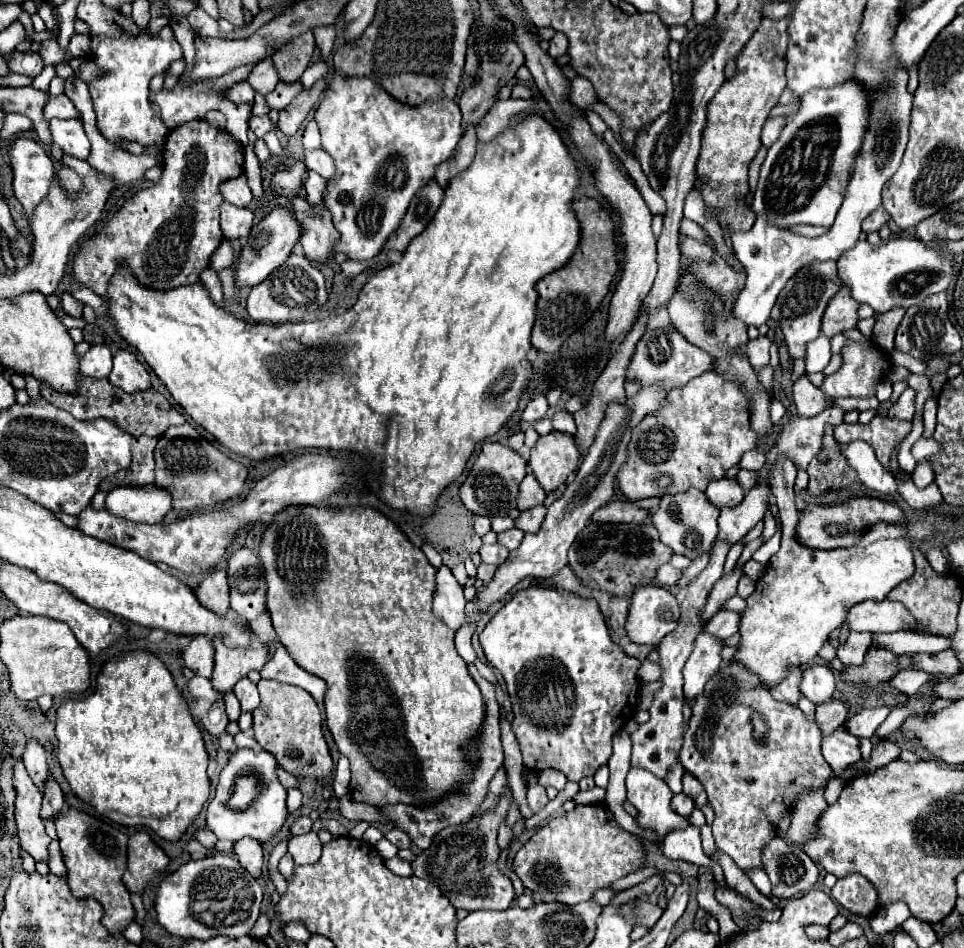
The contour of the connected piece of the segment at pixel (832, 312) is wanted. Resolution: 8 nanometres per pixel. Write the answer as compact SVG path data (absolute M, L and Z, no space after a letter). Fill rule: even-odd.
M839 289L837 295L829 301L825 315L823 315L823 325L821 325L821 333L825 337L833 337L845 329L853 329L857 323L857 303L853 303L853 297L849 295L849 291Z

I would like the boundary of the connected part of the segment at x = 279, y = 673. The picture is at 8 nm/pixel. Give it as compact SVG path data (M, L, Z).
M273 641L273 643L275 643L275 655L261 669L261 677L303 687L305 691L309 691L313 695L313 699L319 705L323 705L325 691L327 691L327 685L323 683L323 679L319 679L317 675L313 675L313 673L305 671L303 667L299 667L293 661L293 657L289 655L289 651L281 645L281 641Z

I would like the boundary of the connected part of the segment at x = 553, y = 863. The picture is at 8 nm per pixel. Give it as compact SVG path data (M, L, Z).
M577 805L575 811L565 813L561 817L551 819L543 829L539 829L515 855L513 869L521 877L525 889L529 889L539 901L559 901L565 905L575 905L581 901L589 901L591 893L603 887L609 887L619 877L639 869L643 859L637 837L623 831L609 809L603 805Z

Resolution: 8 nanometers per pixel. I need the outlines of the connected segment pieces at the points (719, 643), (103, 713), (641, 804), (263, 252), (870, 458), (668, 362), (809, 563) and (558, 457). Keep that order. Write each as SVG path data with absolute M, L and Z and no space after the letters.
M701 631L695 639L695 647L683 667L683 691L687 699L695 699L701 689L705 687L705 683L709 681L709 677L719 669L721 665L721 651L725 647L725 641L721 637L709 635L707 631Z
M127 651L119 657L113 657L109 659L103 669L99 671L97 675L97 687L95 687L95 693L89 693L87 697L83 699L67 699L59 709L57 709L57 727L55 727L55 733L57 733L57 741L59 741L59 749L57 749L57 759L61 763L61 769L63 769L63 775L67 777L71 789L77 793L77 797L81 797L83 801L91 803L97 813L109 817L111 821L119 823L119 825L125 825L125 827L149 827L153 829L159 837L167 839L167 841L175 841L179 839L185 829L193 823L193 819L201 813L205 801L209 799L209 793L211 793L211 783L209 783L209 777L207 777L207 749L205 749L205 741L203 741L203 735L199 731L199 727L195 725L193 717L189 715L189 707L187 707L187 701L183 699L183 695L179 693L179 689L175 687L175 681L171 677L171 673L167 671L167 667L163 665L163 661L155 655L151 655L149 651Z
M631 767L627 773L627 799L639 811L635 821L641 829L653 831L663 839L673 829L689 827L689 819L671 809L673 791L663 779L657 779L645 769Z
M283 207L273 209L263 221L259 221L249 239L245 241L245 245L239 251L239 261L235 267L235 285L237 287L255 287L259 285L275 267L279 267L281 263L285 263L285 259L291 255L295 243L299 241L301 235L301 227L295 219L295 215Z
M859 439L859 441L851 441L851 443L839 443L839 449L845 455L849 467L861 479L861 483L865 483L869 489L877 491L883 497L897 493L893 475L885 467L881 467L871 445L867 445L865 441Z
M655 329L655 331L647 331L637 343L631 363L627 367L627 381L637 383L639 387L657 385L661 387L661 391L671 391L679 383L687 383L693 377L701 375L703 371L711 371L711 369L713 369L713 361L709 359L709 355L703 355L699 347L691 345L679 333L671 333L667 329Z
M779 455L779 459L773 463L773 467L771 467L771 471L769 471L771 493L775 495L775 503L777 503L777 507L779 507L779 519L781 519L781 533L783 533L783 537L781 537L781 549L769 559L769 565L767 565L767 569L765 569L765 575L757 581L757 587L755 587L753 595L747 597L747 609L745 609L743 615L741 615L741 619L743 619L743 621L741 621L741 645L739 645L739 651L735 653L735 661L743 663L747 669L751 669L751 671L763 681L765 687L777 685L777 683L787 675L787 667L789 667L789 665L805 665L805 663L809 663L809 661L819 653L821 645L829 639L829 633L831 633L833 629L841 627L841 623L847 619L849 607L861 603L861 601L883 601L883 599L887 599L887 595L889 595L901 581L909 579L909 577L915 573L913 549L921 549L921 547L923 547L923 541L925 541L929 535L941 533L941 531L937 529L937 525L943 525L943 523L939 523L939 517L941 517L941 515L927 513L927 515L923 515L921 519L911 519L911 521L907 521L905 527L903 527L901 523L877 523L877 525L873 525L873 527L869 527L869 529L865 531L865 535L861 537L861 543L855 543L855 545L851 545L851 547L841 547L841 549L831 549L831 551L813 551L813 549L809 549L809 547L801 547L801 545L797 543L797 539L795 539L795 525L797 525L797 519L799 519L799 517L797 517L799 511L797 511L797 507L795 507L795 489L793 489L793 485L795 485L795 475L797 475L797 469L795 469L795 465L791 463L791 459L787 459L785 455Z
M551 431L541 435L531 449L529 467L541 487L549 493L565 483L567 475L579 467L581 453L577 451L573 435Z

